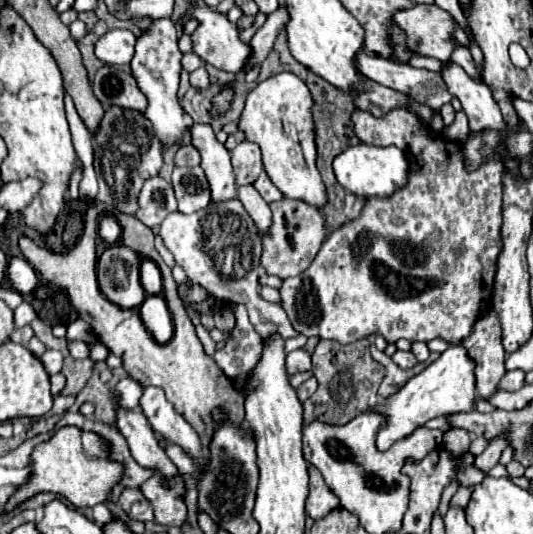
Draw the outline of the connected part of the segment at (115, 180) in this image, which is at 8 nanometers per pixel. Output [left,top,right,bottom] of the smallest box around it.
[93,107,163,213]

